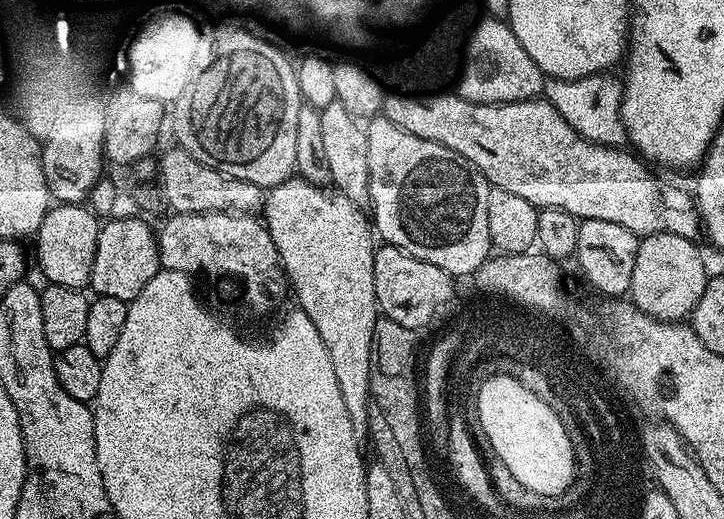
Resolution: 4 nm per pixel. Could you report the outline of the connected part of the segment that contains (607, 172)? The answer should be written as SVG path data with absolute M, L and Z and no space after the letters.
M424 94L421 100L403 100L400 96L385 95L383 119L397 124L414 138L438 142L454 150L454 154L474 165L492 188L510 190L510 194L526 198L526 202L533 204L537 210L557 208L566 210L566 214L575 216L579 221L618 222L618 226L626 226L626 230L633 232L637 238L669 232L693 242L699 241L699 236L701 239L702 221L696 210L696 197L689 189L687 192L655 176L651 172L653 169L639 155L631 151L623 152L623 147L595 144L582 138L582 134L578 134L578 130L574 130L574 126L570 126L570 122L566 122L566 118L562 118L562 114L558 114L547 99L523 100L513 104L472 104L458 94L436 95L440 94Z

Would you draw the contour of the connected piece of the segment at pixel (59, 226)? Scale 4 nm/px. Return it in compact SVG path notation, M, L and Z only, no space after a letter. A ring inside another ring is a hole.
M62 203L49 207L46 218L34 237L36 260L49 285L57 284L77 290L89 287L101 227L101 221L87 207Z

